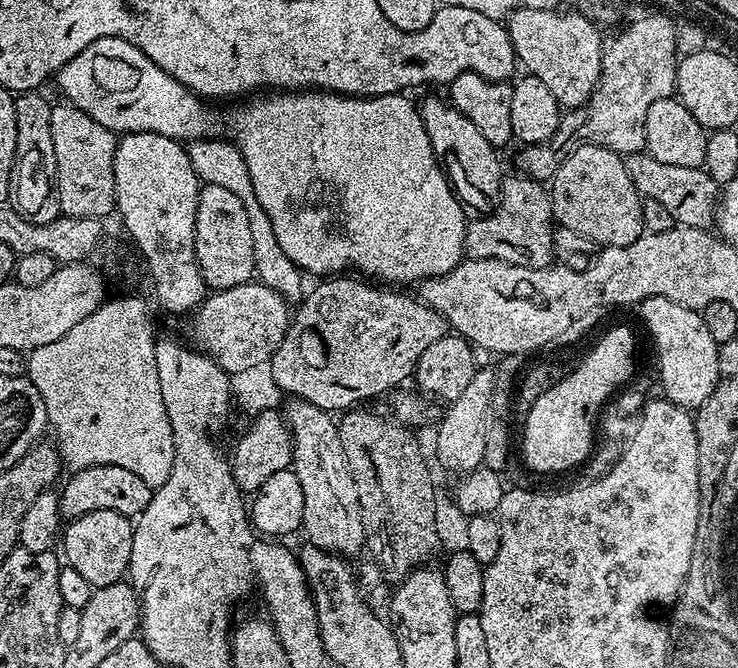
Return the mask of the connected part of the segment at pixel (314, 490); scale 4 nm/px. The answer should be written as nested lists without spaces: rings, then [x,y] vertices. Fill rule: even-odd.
[[[299,398],[289,399],[289,404],[282,408],[282,415],[288,429],[292,432],[292,471],[296,473],[302,485],[302,525],[303,535],[308,535],[308,544],[321,548],[326,554],[337,552],[340,556],[356,556],[365,547],[364,527],[362,526],[362,506],[358,502],[358,486],[346,466],[342,450],[342,438],[333,413],[324,412],[318,406]]]

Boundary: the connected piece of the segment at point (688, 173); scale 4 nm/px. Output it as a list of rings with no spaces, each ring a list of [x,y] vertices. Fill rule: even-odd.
[[[647,151],[633,152],[626,160],[634,186],[644,200],[662,202],[677,225],[685,228],[707,229],[713,223],[718,203],[718,186],[703,167],[666,166]]]

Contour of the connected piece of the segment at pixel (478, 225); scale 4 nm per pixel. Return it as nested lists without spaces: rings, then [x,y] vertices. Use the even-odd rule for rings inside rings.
[[[523,174],[505,175],[500,182],[500,202],[491,214],[481,215],[464,230],[464,254],[469,260],[501,260],[527,268],[547,268],[553,263],[554,217],[549,189]]]

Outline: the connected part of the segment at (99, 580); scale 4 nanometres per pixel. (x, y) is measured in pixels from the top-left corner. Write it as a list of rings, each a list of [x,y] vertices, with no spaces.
[[[94,510],[90,514],[82,514],[77,520],[71,521],[62,532],[62,556],[67,567],[78,570],[78,574],[82,574],[82,578],[86,578],[86,582],[90,582],[93,589],[121,583],[130,562],[133,527],[133,521],[129,517],[114,510]]]

